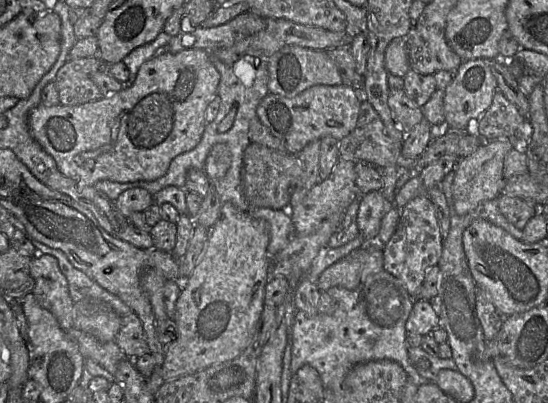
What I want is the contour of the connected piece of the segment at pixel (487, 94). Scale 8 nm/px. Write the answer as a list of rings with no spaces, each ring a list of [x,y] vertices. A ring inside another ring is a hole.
[[[484,59],[463,61],[454,73],[452,81],[444,90],[445,122],[450,130],[465,130],[469,121],[477,120],[490,107],[494,93],[498,90],[497,81],[490,66]]]

